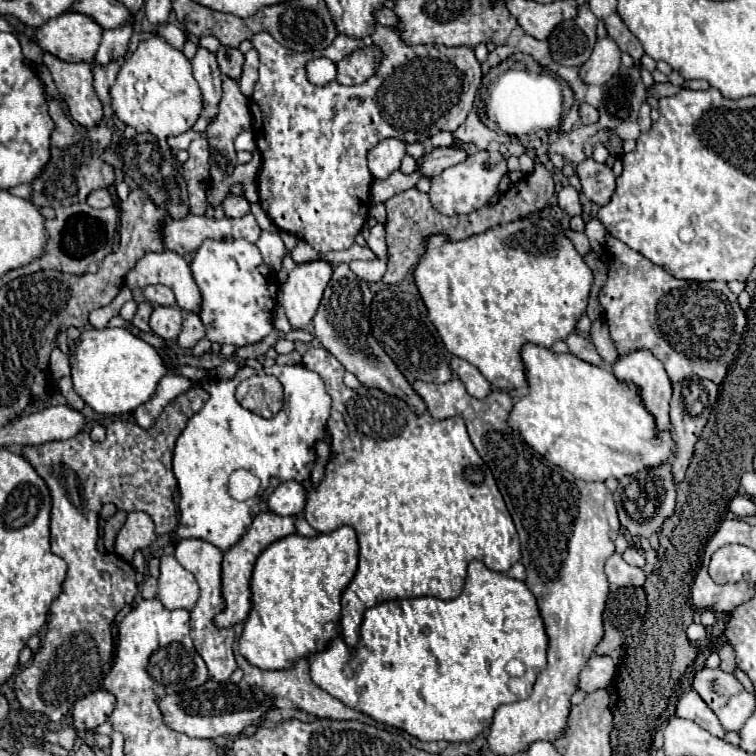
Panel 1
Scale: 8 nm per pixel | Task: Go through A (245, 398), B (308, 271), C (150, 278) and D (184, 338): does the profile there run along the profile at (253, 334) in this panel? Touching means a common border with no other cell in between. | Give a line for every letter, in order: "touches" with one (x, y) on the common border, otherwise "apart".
A: apart
B: touches (278, 294)
C: touches (197, 285)
D: touches (202, 324)

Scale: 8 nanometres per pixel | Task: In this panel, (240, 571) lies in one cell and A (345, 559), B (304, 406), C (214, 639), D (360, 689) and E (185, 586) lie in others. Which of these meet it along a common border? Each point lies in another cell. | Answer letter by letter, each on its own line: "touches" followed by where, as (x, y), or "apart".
A: touches (253, 570)
B: touches (241, 536)
C: touches (222, 598)
D: apart
E: apart

